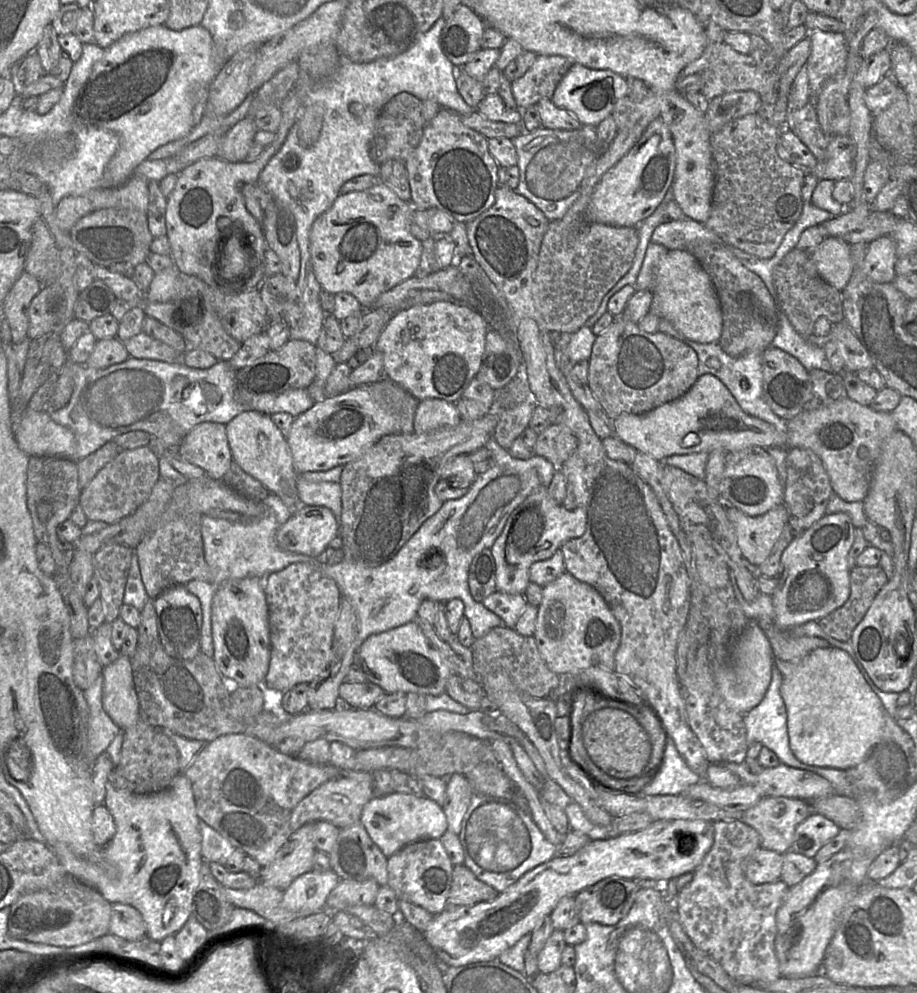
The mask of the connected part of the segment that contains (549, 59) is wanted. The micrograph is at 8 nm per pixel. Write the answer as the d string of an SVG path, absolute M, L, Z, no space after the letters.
M537 55L526 73L512 82L517 108L525 110L543 98L551 99L558 83L572 65L572 61L563 56Z

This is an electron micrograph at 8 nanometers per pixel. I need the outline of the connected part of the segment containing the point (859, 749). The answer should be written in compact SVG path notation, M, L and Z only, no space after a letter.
M834 647L817 648L783 676L781 696L794 756L809 765L847 770L860 764L875 744L885 709L851 656Z

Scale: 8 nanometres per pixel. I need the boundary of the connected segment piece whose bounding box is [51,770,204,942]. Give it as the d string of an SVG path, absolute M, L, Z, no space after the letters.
M113 770L106 782L103 804L111 813L116 827L112 839L103 846L104 858L116 869L116 877L106 876L99 863L76 855L65 843L59 842L51 849L67 874L96 889L110 903L124 903L136 908L146 924L147 936L161 942L165 937L175 935L190 917L193 894L199 883L200 867L204 862L201 855L200 818L196 812L191 782L184 773L180 773L167 788L161 791L136 794Z

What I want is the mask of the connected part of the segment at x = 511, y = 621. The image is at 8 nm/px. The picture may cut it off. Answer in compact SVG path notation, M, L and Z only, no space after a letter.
M494 591L483 601L483 605L499 616L505 627L514 628L528 602L524 594L509 594Z

